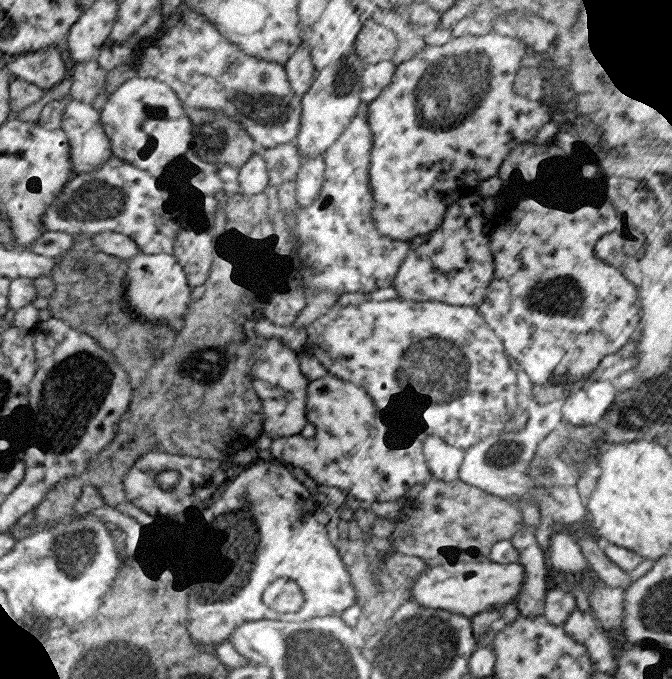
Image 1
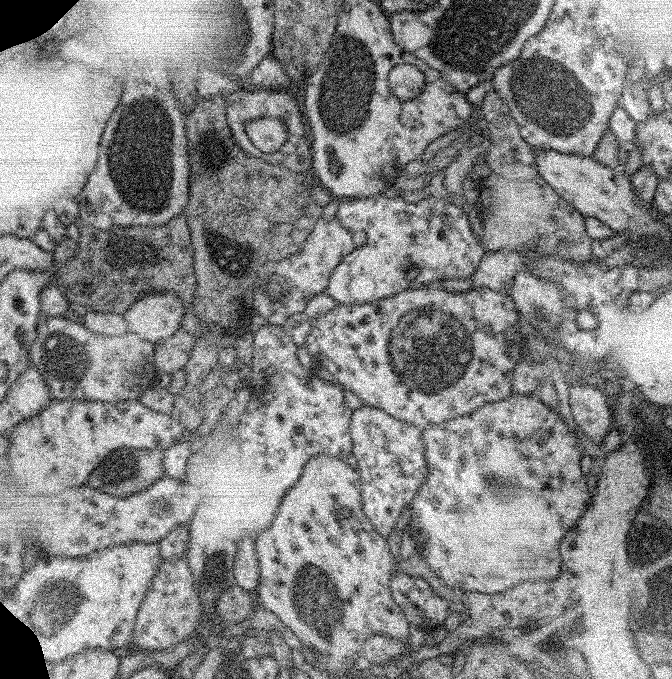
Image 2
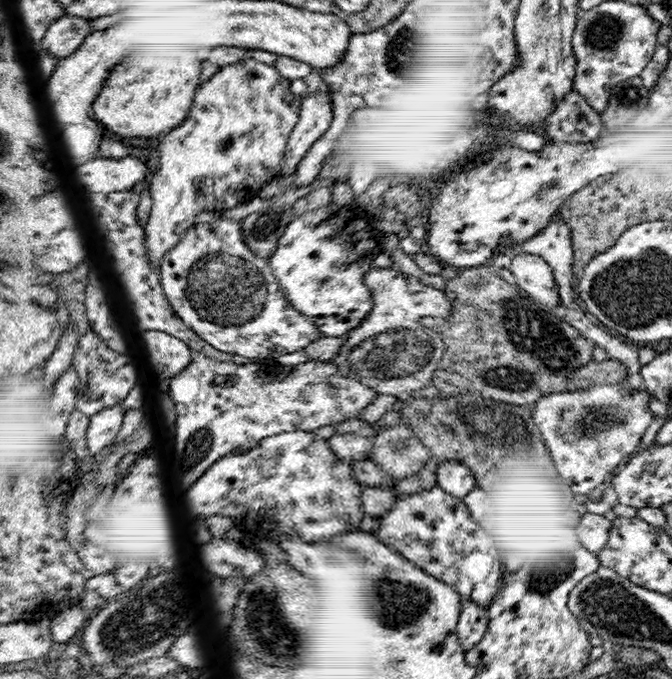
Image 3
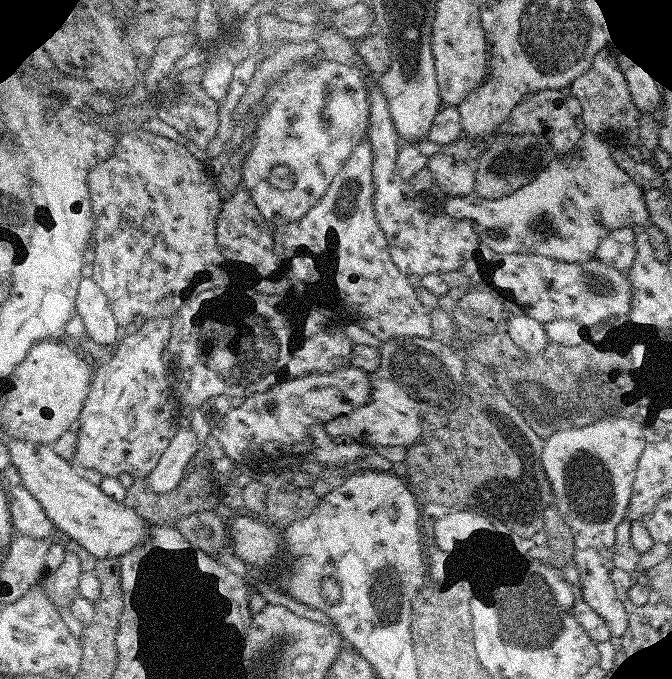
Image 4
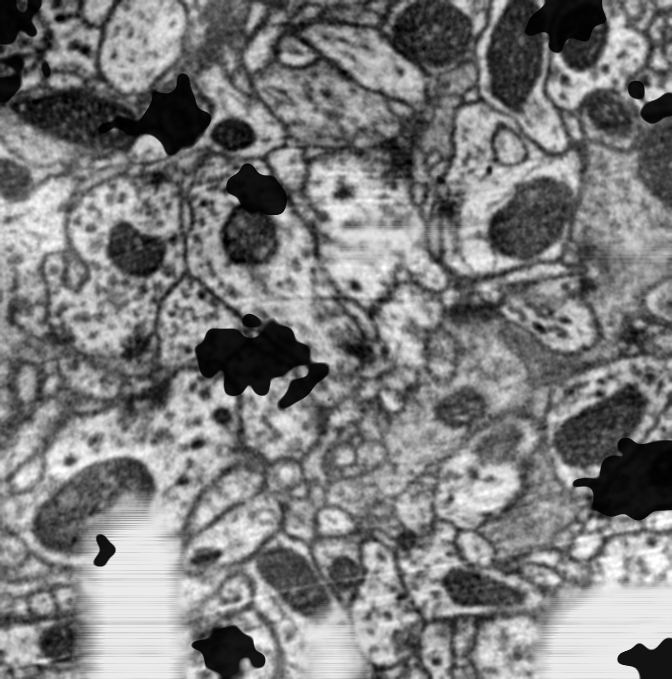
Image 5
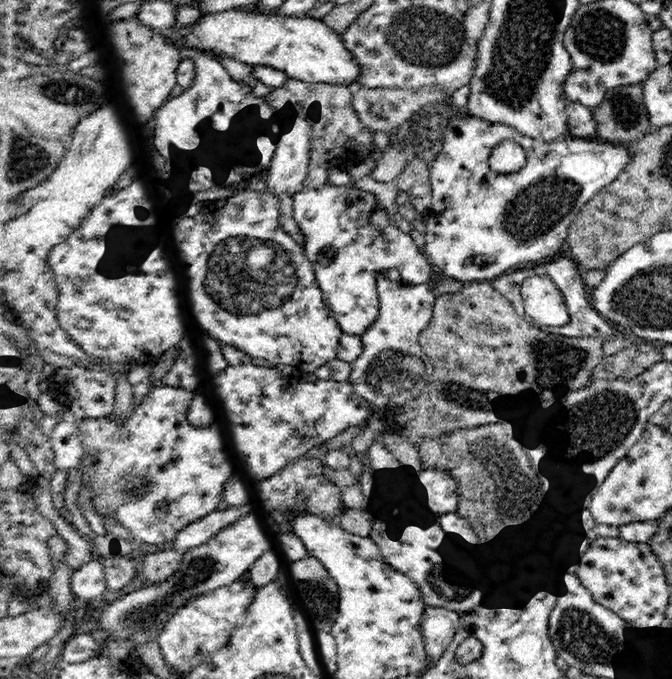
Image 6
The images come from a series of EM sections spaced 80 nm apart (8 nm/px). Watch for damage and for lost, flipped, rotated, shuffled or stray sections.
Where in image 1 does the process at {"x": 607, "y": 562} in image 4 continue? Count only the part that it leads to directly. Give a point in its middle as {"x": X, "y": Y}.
{"x": 77, "y": 393}

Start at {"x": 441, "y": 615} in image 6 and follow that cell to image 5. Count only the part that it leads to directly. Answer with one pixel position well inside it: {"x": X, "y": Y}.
{"x": 436, "y": 648}

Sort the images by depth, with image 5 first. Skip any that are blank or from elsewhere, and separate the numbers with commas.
5, 1, 2, 6, 4, 3

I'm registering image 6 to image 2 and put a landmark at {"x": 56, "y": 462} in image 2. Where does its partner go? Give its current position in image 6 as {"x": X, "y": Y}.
{"x": 365, "y": 637}

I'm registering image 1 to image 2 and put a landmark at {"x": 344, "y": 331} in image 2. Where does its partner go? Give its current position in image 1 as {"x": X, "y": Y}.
{"x": 345, "y": 350}

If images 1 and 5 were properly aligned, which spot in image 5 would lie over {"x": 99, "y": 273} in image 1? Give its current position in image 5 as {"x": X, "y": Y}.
{"x": 509, "y": 527}

